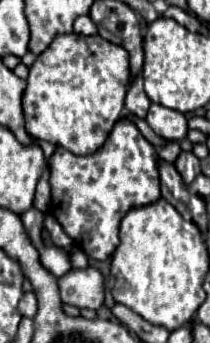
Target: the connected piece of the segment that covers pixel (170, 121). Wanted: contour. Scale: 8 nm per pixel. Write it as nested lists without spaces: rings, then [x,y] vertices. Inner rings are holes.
[[[150,104],[146,122],[150,124],[150,128],[166,138],[166,140],[182,140],[188,132],[188,124],[186,124],[186,116],[182,112],[174,112],[172,108],[160,106],[160,104]]]

